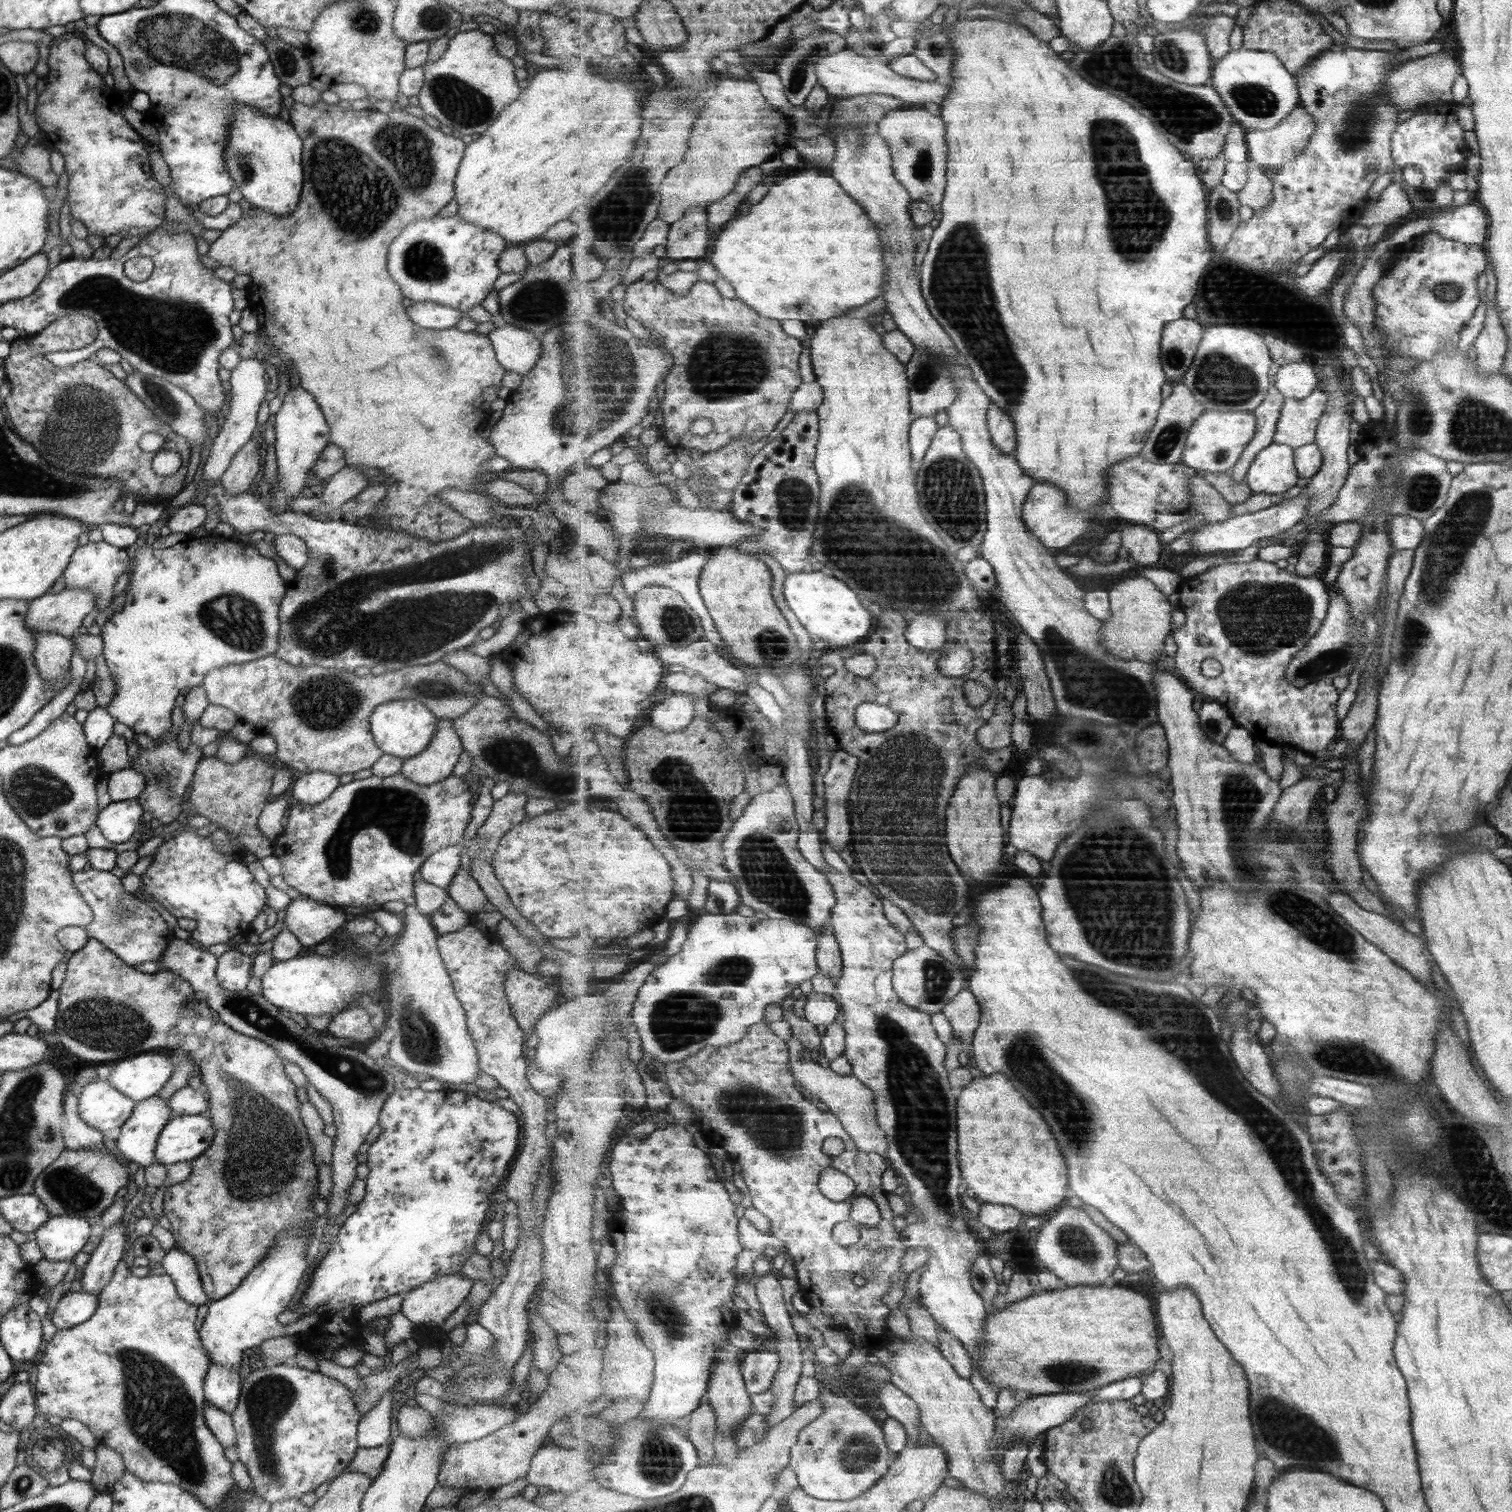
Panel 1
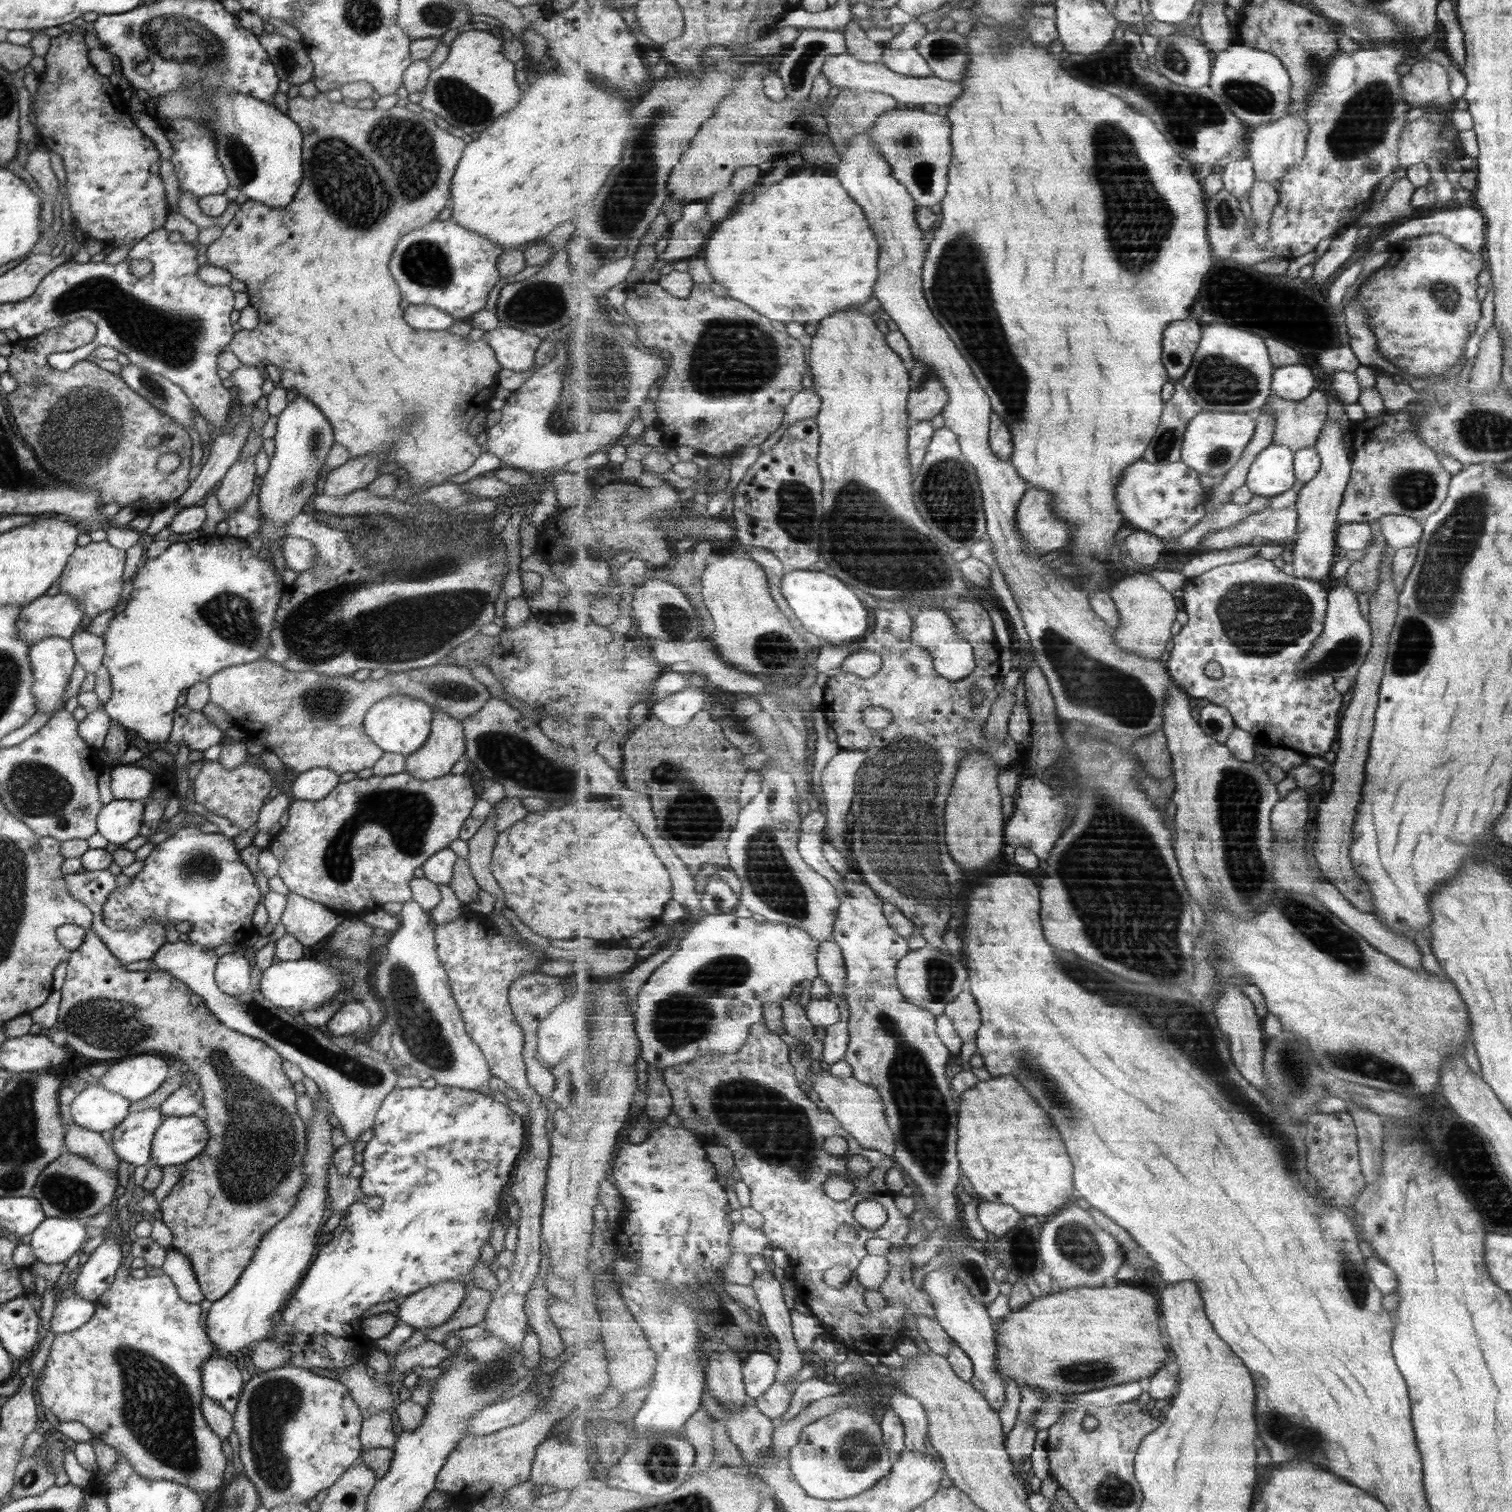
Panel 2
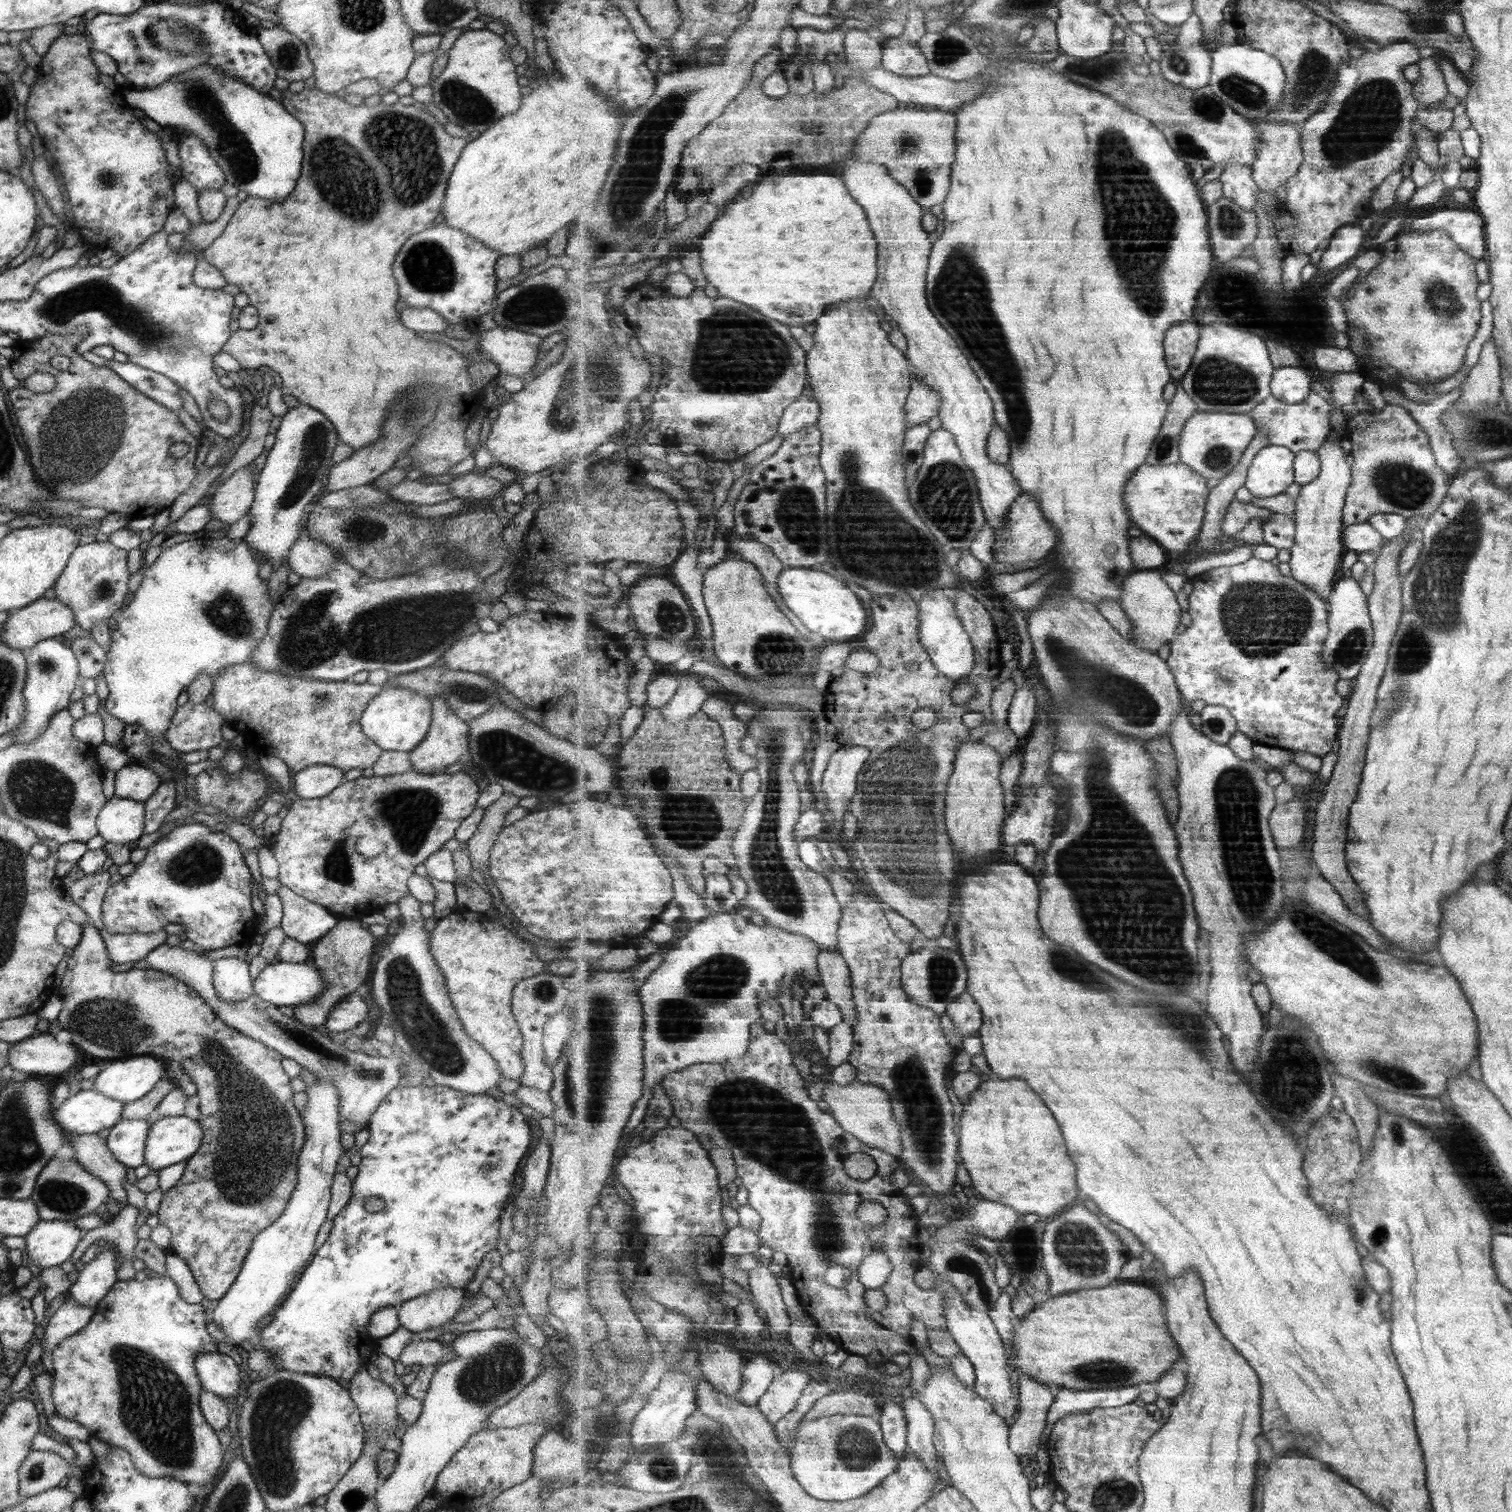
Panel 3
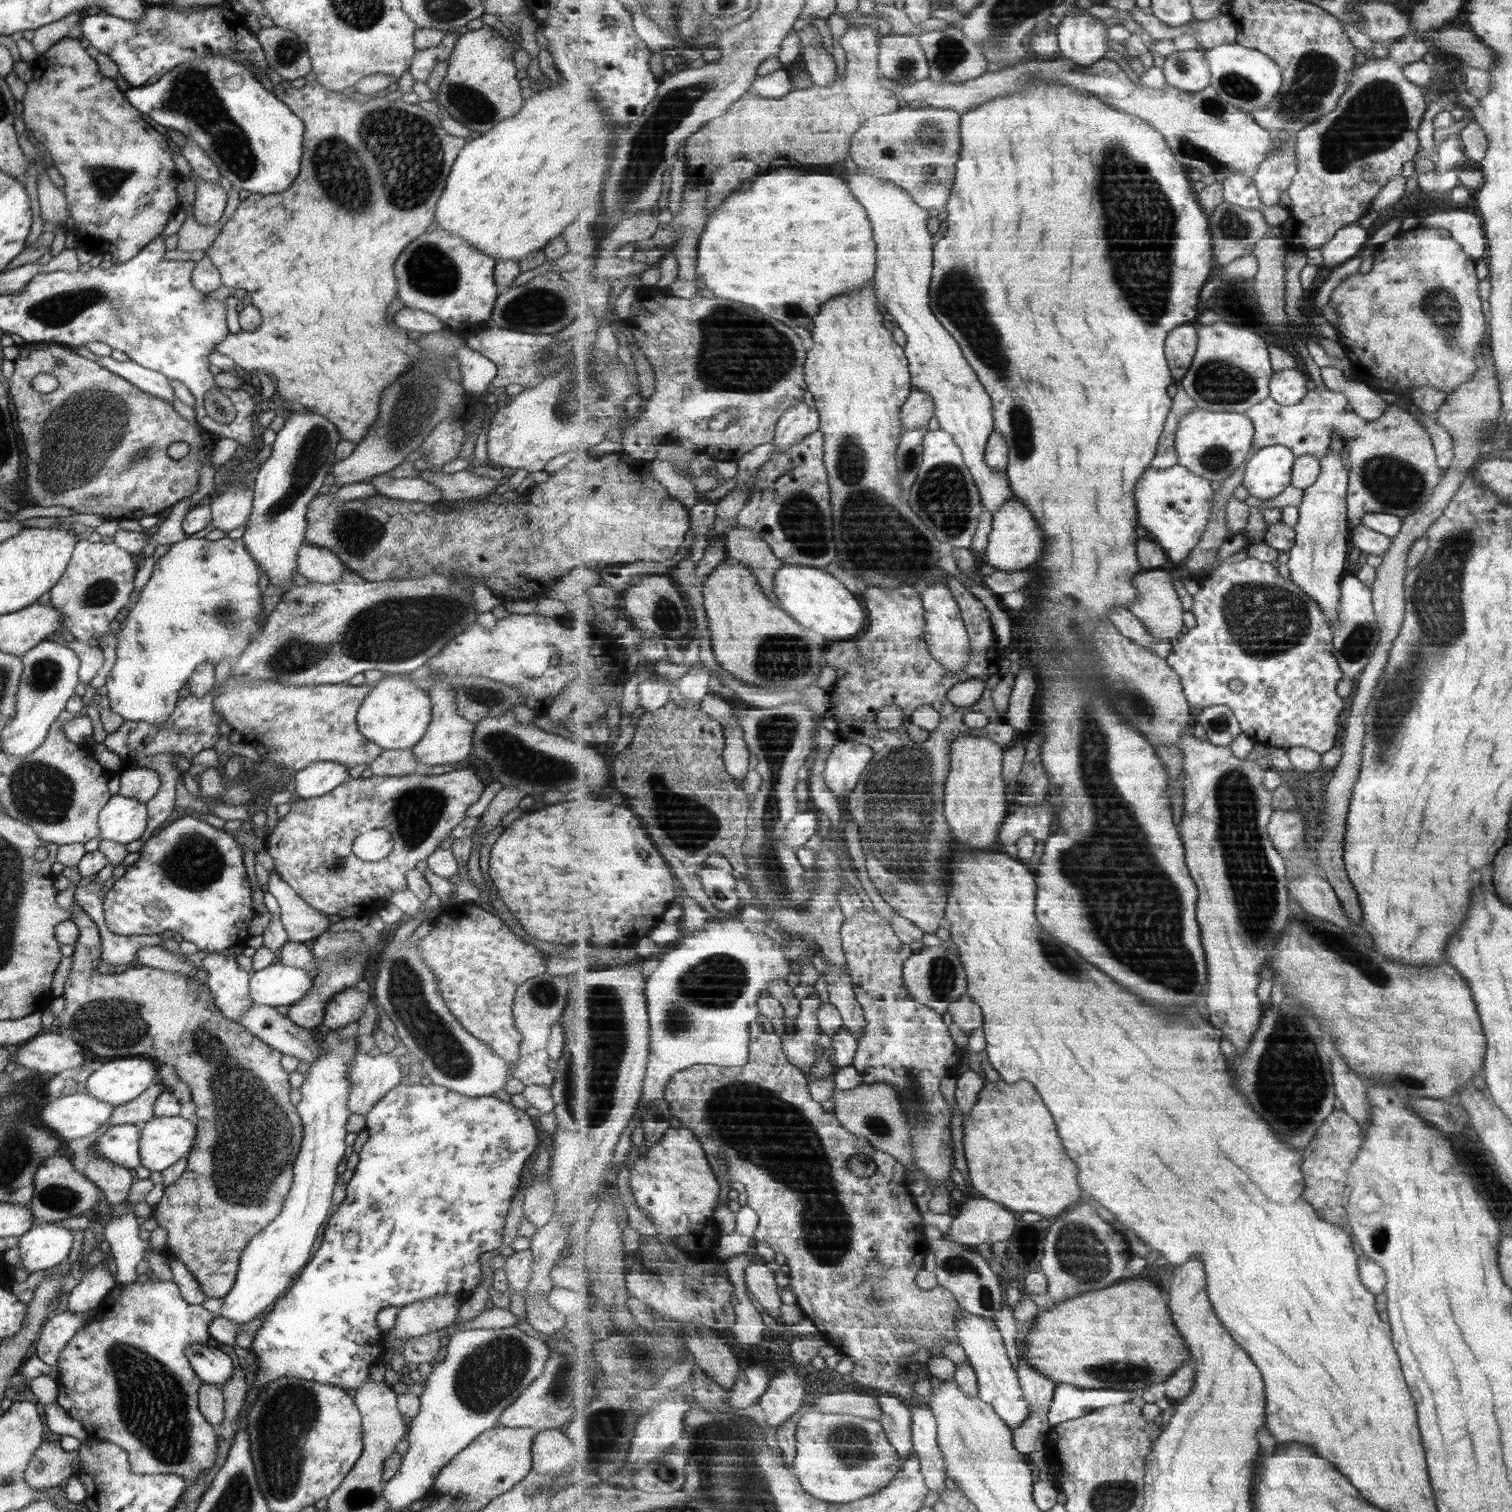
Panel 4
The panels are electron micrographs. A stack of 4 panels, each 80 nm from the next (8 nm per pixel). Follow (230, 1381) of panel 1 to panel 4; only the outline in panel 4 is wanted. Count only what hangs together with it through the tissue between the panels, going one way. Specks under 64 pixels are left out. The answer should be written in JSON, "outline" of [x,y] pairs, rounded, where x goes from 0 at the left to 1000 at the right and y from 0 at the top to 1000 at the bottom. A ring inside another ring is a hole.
{"outline":[[[126,888],[121,892],[121,896],[133,915],[146,919],[147,914],[153,911],[155,906],[153,899],[144,891]]]}

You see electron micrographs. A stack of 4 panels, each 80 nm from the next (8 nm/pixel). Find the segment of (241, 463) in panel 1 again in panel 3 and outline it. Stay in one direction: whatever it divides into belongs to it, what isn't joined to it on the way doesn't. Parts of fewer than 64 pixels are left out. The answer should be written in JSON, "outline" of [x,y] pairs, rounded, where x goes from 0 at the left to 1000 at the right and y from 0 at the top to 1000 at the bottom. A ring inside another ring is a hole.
{"outline":[[[167,310],[155,312],[140,327],[139,343],[149,347],[157,345],[161,340],[164,340],[168,329],[168,323]]]}

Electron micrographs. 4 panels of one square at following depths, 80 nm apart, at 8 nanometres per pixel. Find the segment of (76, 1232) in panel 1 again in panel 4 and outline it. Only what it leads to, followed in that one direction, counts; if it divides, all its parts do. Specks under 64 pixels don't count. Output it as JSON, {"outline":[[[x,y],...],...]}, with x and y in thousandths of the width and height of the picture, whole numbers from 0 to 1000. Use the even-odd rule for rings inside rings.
{"outline":[[[26,808],[11,818],[12,837],[17,841],[24,841],[38,837],[44,832],[47,815],[37,809]]]}

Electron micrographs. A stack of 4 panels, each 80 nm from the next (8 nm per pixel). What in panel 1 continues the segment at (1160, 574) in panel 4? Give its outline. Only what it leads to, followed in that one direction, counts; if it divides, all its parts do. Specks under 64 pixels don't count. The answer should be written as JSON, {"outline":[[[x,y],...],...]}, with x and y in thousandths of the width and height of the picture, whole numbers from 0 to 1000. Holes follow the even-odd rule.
{"outline":[[[755,380],[744,383],[734,390],[735,407],[730,411],[729,424],[736,434],[745,437],[765,438],[770,436],[769,429],[773,419],[776,419],[776,406],[777,399],[773,397],[773,394],[769,392],[765,387]]]}

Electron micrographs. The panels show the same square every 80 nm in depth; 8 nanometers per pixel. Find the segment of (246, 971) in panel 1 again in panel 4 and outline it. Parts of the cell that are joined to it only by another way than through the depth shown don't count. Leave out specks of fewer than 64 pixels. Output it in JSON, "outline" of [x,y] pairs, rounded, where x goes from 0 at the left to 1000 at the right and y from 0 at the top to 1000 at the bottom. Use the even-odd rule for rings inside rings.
{"outline":[[[138,630],[132,637],[138,644],[136,650],[141,659],[142,665],[152,675],[157,675],[167,665],[164,657],[164,648],[167,644],[157,640],[155,634]]]}

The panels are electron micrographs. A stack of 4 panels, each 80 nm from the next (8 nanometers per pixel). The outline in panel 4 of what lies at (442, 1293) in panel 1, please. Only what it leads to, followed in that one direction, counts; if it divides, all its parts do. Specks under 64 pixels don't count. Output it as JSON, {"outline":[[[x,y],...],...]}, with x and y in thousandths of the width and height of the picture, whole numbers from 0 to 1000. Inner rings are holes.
{"outline":[[[291,856],[286,858],[276,860],[273,862],[263,866],[260,877],[256,882],[253,882],[253,888],[267,886],[291,881],[302,875],[302,866],[305,864],[306,858],[302,856]]]}

